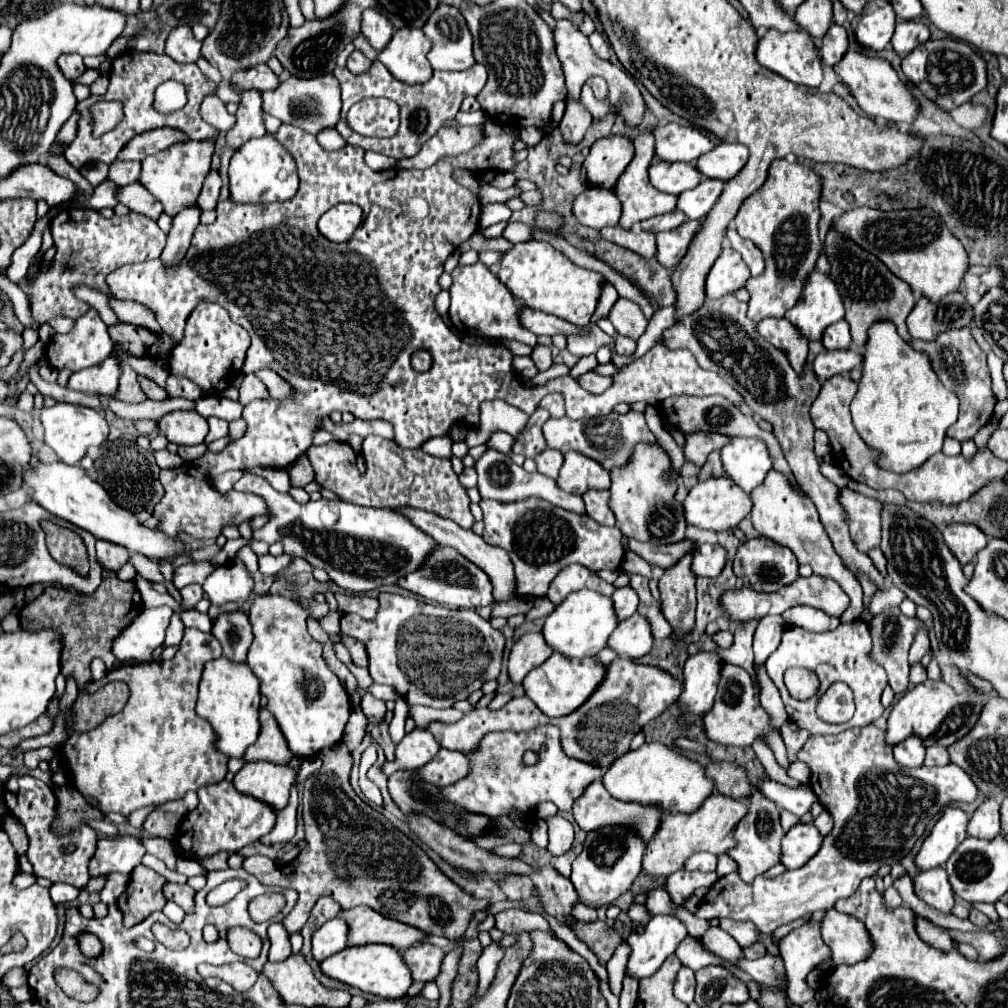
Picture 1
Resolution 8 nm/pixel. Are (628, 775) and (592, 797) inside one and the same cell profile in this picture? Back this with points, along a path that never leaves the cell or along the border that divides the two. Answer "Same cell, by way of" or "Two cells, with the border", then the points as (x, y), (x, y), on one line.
Two cells, with the border (601, 779), (605, 788), (614, 798), (624, 800), (625, 802), (634, 801), (634, 803), (648, 805), (659, 803), (664, 808), (665, 814)

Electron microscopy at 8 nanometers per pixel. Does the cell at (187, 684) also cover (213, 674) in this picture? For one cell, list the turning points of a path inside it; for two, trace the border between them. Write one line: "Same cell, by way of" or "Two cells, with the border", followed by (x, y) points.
Two cells, with the border (222, 655), (220, 658), (208, 661), (205, 664), (198, 687), (196, 713), (211, 723), (213, 730), (218, 736), (217, 748), (227, 755)

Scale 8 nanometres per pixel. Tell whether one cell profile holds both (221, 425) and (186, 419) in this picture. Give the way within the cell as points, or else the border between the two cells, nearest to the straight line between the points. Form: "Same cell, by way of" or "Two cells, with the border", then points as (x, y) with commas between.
Two cells, with the border (204, 443), (205, 438), (209, 433), (209, 425), (207, 419)

